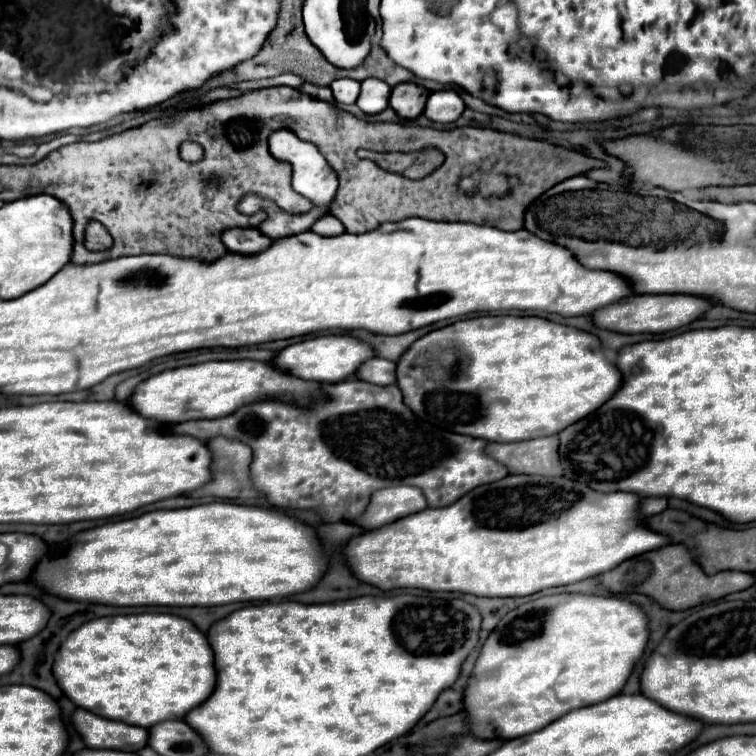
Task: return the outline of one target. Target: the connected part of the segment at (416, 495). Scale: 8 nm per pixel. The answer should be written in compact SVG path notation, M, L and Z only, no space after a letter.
M402 485L402 487L388 487L372 494L372 501L358 521L364 529L378 529L418 511L424 511L426 499L420 489Z

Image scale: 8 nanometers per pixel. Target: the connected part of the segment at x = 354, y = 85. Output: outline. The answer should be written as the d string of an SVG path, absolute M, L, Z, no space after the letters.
M336 79L330 89L334 91L334 99L338 103L356 103L360 95L360 83L352 79Z

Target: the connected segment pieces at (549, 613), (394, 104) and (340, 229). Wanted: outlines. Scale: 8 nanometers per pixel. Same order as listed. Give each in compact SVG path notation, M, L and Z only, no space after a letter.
M594 593L544 595L520 605L500 619L476 661L466 689L466 707L474 735L482 739L514 739L540 731L568 711L618 695L646 653L650 641L646 611L620 597Z
M400 83L392 89L390 107L398 113L398 117L414 119L414 117L422 115L428 95L430 95L430 91L416 83Z
M324 215L324 217L320 217L312 227L310 227L310 231L314 231L314 233L318 233L318 235L324 235L324 237L328 237L328 235L340 235L340 233L344 233L344 225L334 217L334 215Z

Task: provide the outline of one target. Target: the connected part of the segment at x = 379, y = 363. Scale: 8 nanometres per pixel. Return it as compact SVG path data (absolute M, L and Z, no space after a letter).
M374 357L368 359L356 373L362 381L374 383L374 385L394 385L396 383L396 363L382 359L382 357Z

